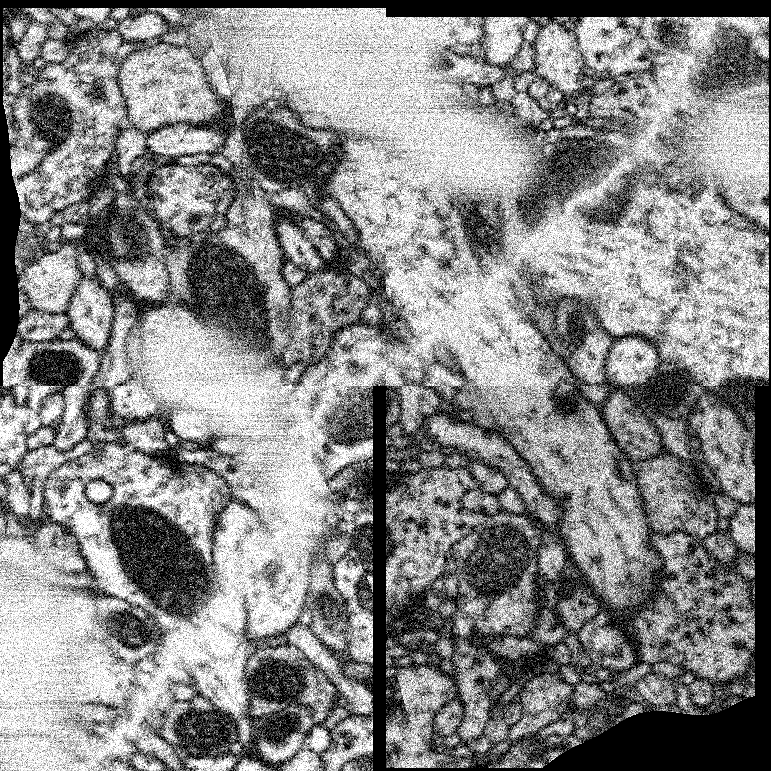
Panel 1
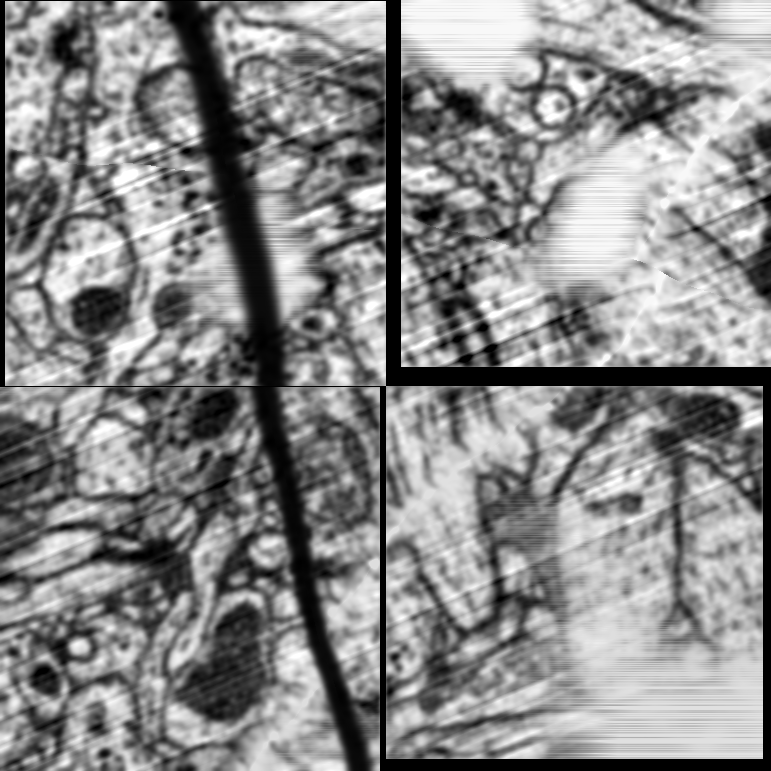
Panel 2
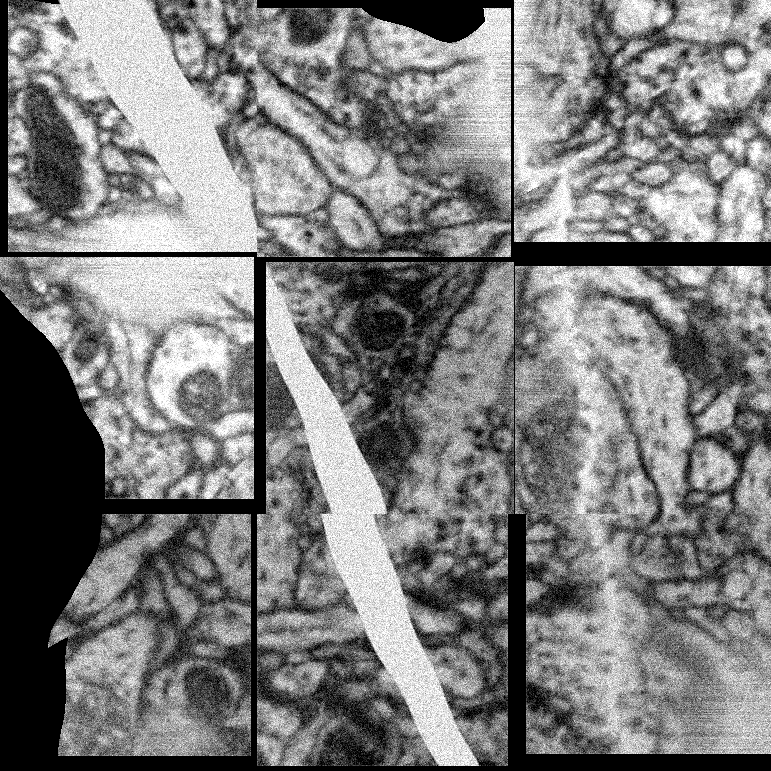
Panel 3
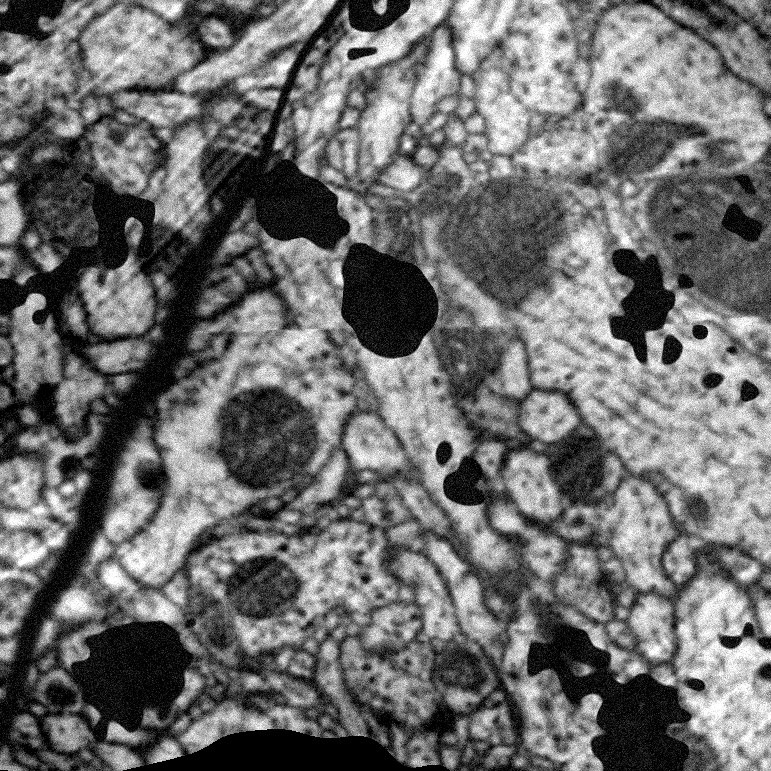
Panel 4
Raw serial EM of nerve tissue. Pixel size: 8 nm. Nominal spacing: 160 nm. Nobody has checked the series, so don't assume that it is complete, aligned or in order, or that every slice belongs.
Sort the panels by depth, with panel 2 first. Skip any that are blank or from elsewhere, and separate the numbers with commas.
2, 3, 4, 1

